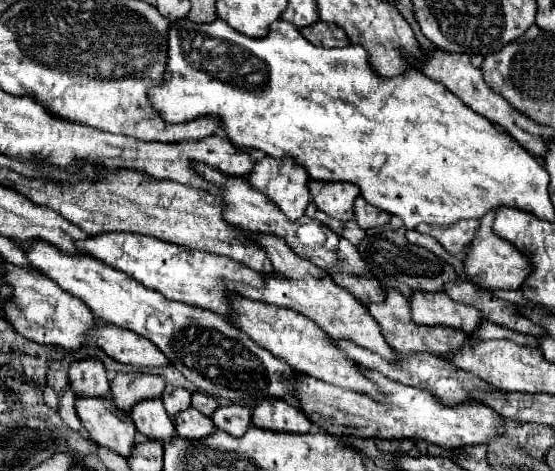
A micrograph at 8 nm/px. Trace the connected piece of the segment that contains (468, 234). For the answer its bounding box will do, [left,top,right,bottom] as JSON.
[415,222,479,256]

